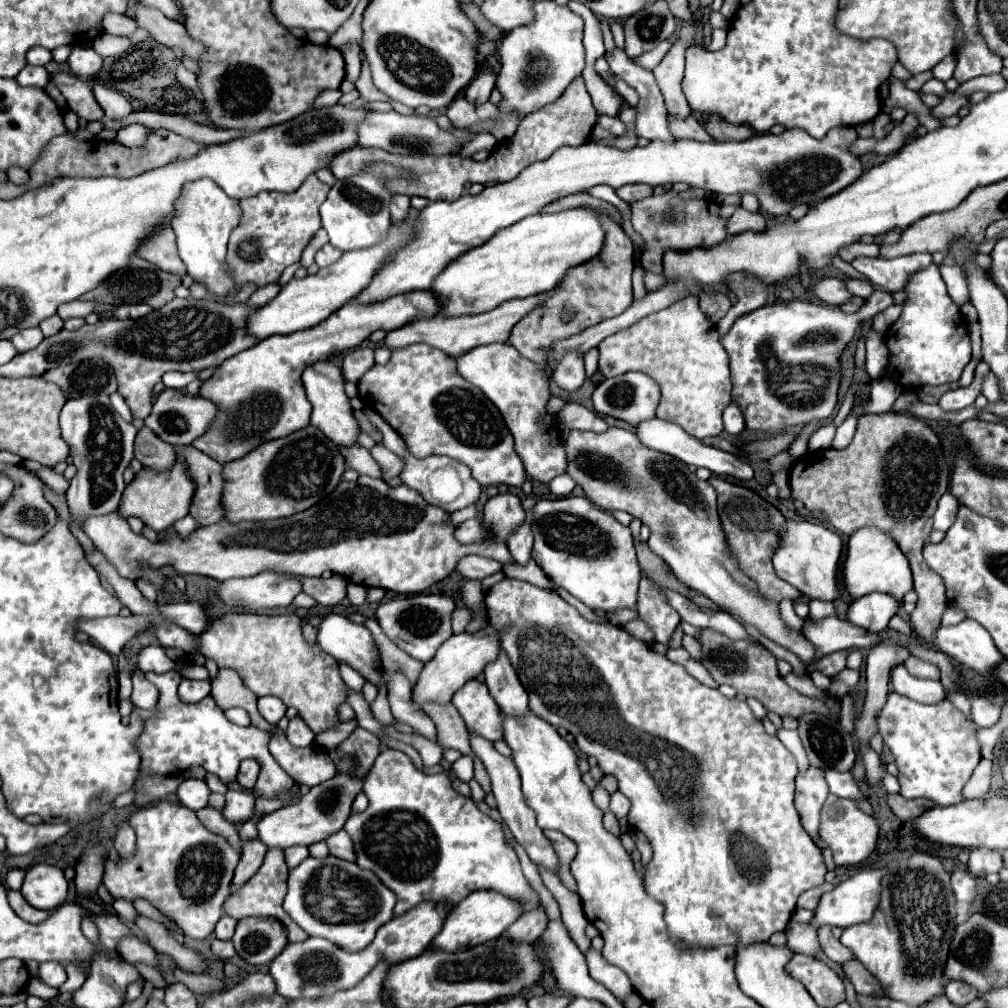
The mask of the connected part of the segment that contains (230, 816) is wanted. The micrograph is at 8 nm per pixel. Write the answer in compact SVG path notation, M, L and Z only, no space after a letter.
M228 789L226 805L222 809L222 815L228 823L232 823L236 827L244 825L246 821L250 821L254 817L254 797Z

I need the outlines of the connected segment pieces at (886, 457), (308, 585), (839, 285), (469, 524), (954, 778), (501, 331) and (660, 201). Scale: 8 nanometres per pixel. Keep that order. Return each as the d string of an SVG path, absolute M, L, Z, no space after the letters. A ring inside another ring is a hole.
M882 413L882 415L860 415L856 435L852 445L846 449L824 449L816 453L802 455L790 469L792 497L804 503L804 509L796 511L804 519L814 519L814 511L822 511L834 531L842 535L852 535L860 527L874 525L894 537L910 561L914 573L914 591L918 593L918 605L910 615L914 631L926 639L934 639L934 631L940 627L942 613L946 611L944 581L934 573L922 559L922 547L932 531L932 515L936 511L938 499L948 491L950 485L950 463L942 451L940 437L918 417L904 413Z
M332 575L332 579L304 577L302 585L304 593L312 595L320 605L338 605L346 597L348 581L340 575Z
M834 277L818 279L816 285L814 285L814 295L824 305L840 305L840 303L850 299L850 291L846 289L844 281L842 279L834 279Z
M468 519L460 527L456 527L456 539L460 543L478 543L486 535L482 523L478 519Z
M890 693L878 715L878 731L894 755L902 797L924 797L936 805L964 801L962 789L982 759L980 743L976 739L978 727L972 725L972 721L968 721L948 699L936 705L924 705L904 695Z
M546 291L540 295L532 295L532 297L524 297L524 299L512 299L512 301L504 301L504 305L498 305L492 311L486 313L478 313L478 315L462 315L462 317L432 317L432 319L418 319L412 321L400 329L394 329L386 335L386 345L390 349L398 349L398 347L406 347L412 343L426 343L432 345L440 351L444 351L450 357L460 357L466 351L478 347L478 345L486 345L486 343L506 343L510 337L512 327L526 317L532 309L540 307L554 291Z
M668 191L666 195L652 195L644 201L636 201L632 203L632 227L636 233L640 233L646 241L646 251L642 253L642 267L662 275L664 273L664 265L662 265L662 257L666 251L688 251L688 249L696 249L696 247L712 247L716 243L722 243L728 233L726 233L726 219L718 217L718 209L720 205L716 201L710 199L688 199L682 201L678 199L678 195L674 191ZM672 207L682 207L686 213L686 221L676 225L668 219L664 219L664 215L668 213L668 209Z

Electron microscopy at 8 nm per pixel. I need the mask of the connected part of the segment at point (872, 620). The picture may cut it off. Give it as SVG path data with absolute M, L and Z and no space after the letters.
M870 593L852 601L848 609L848 621L868 631L882 633L888 629L888 621L898 613L898 607L900 601L888 593Z

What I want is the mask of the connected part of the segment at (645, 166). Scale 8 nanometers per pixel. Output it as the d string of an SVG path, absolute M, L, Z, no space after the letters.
M840 127L840 129L832 129L824 139L814 139L800 129L788 129L782 135L764 133L764 135L754 135L748 141L712 141L712 143L688 141L688 139L652 141L646 147L636 145L628 151L600 145L594 141L586 141L580 147L560 147L548 159L536 161L530 167L526 167L520 173L520 177L512 181L486 185L486 189L478 195L462 195L456 201L436 201L436 203L430 203L426 209L422 209L420 221L416 225L418 237L374 275L372 283L358 295L358 299L360 303L370 303L370 301L384 301L384 297L408 293L414 289L430 289L432 281L446 269L446 265L450 265L450 261L456 261L466 251L478 245L484 245L490 237L496 235L496 231L502 231L528 215L540 213L552 201L558 201L574 193L586 193L596 185L610 185L612 189L618 189L626 183L648 183L656 187L656 185L670 185L670 183L682 181L686 185L700 187L710 193L722 193L722 195L752 193L758 197L762 213L772 217L784 217L792 207L802 203L816 205L826 197L842 191L844 187L848 187L852 181L860 177L862 173L860 159L848 151L848 147L854 143L856 137L858 133L854 127Z

